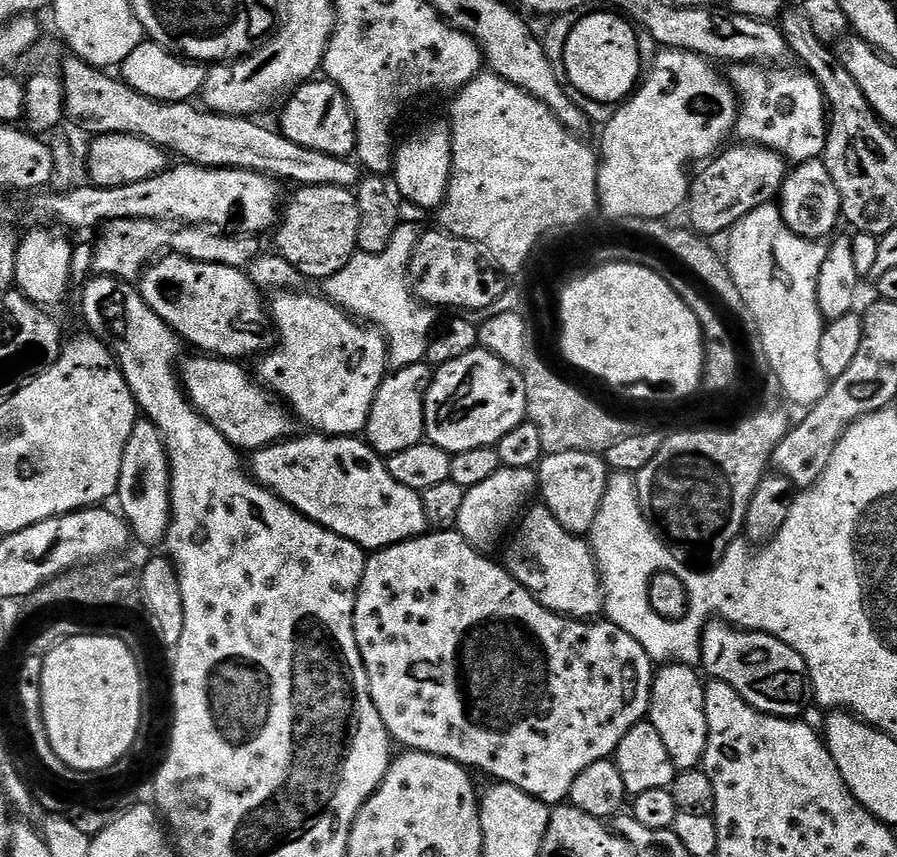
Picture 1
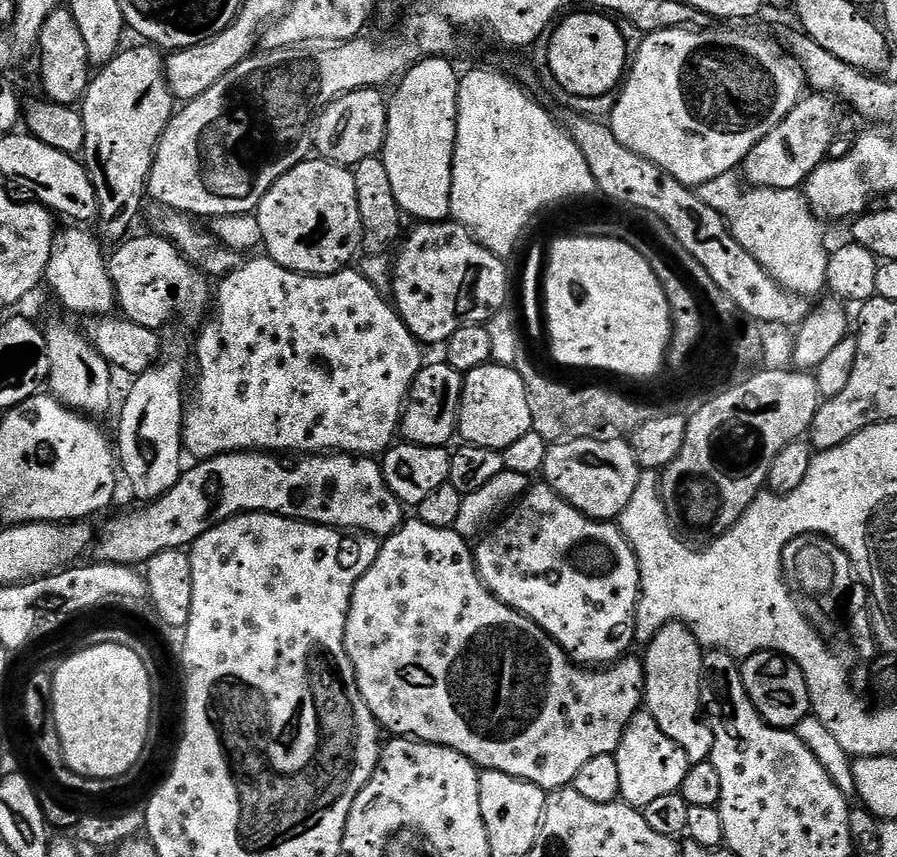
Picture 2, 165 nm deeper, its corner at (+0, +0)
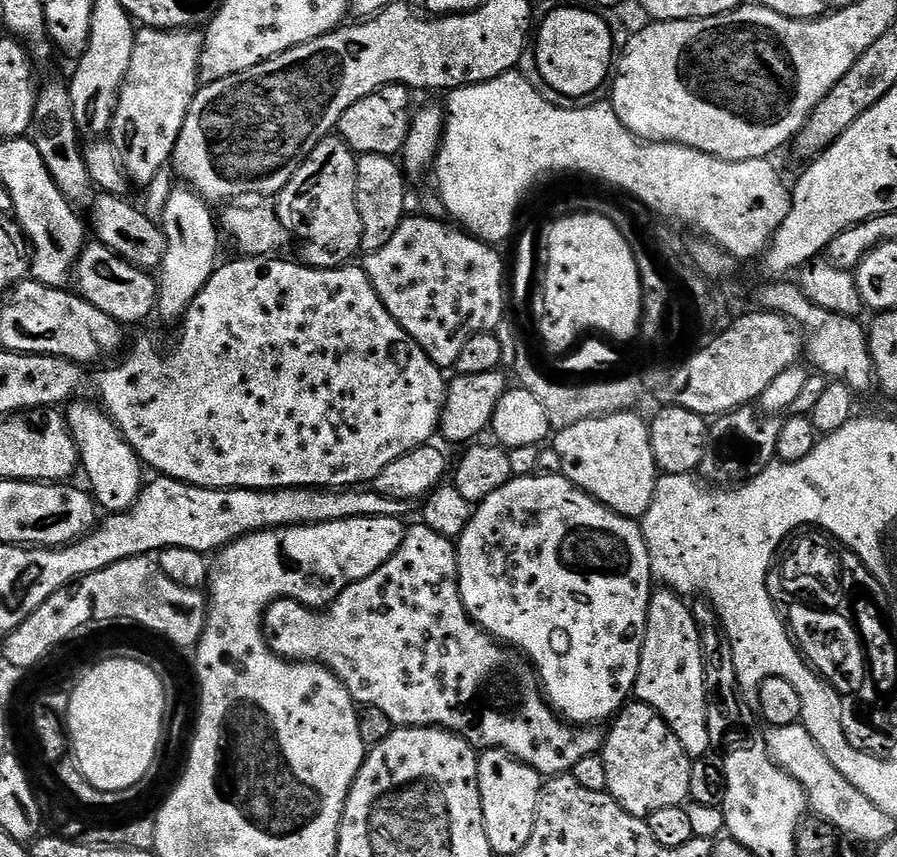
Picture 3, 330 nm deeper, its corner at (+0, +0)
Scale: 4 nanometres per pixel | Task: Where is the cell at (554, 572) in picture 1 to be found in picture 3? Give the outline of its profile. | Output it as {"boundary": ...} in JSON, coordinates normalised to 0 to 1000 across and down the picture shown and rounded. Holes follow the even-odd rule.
{"boundary":[[[628,553],[602,554],[572,555],[564,562],[564,567],[555,567],[555,572],[551,572],[551,576],[546,576],[546,581],[530,589],[520,618],[515,618],[513,629],[507,631],[513,697],[520,716],[534,730],[536,737],[542,737],[548,746],[579,758],[592,771],[602,796],[604,811],[624,839],[632,840],[635,845],[664,847],[670,844],[668,840],[681,841],[706,811],[709,802],[713,760],[718,753],[720,726],[722,725],[722,704],[729,690],[725,651],[720,642],[718,622],[710,608],[682,597],[674,588],[667,587],[661,579],[635,564]]]}

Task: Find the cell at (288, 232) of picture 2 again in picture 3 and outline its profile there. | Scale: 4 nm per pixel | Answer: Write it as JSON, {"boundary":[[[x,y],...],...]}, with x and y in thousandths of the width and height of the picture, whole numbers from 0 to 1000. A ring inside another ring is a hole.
{"boundary":[[[367,156],[350,170],[350,175],[336,189],[334,196],[323,212],[307,230],[305,242],[312,265],[318,272],[334,279],[333,302],[344,313],[378,313],[387,309],[392,298],[401,294],[404,254],[399,254],[397,235],[397,183],[398,179],[388,172],[378,158]]]}

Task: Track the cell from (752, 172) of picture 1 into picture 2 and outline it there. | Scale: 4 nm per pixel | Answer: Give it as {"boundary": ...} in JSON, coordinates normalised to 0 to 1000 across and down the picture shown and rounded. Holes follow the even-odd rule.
{"boundary":[[[901,110],[893,114],[885,128],[881,128],[881,133],[876,133],[876,138],[836,175],[827,193],[828,209],[839,219],[892,219],[913,191],[923,186],[925,170],[934,161],[932,125],[933,118],[926,112]]]}

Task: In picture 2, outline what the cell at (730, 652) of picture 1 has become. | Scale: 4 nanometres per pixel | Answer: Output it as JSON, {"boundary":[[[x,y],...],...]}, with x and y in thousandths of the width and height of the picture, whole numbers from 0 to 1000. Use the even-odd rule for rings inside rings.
{"boundary":[[[843,761],[828,767],[825,785],[836,819],[841,819],[847,837],[864,849],[886,851],[887,845],[904,832],[905,816],[899,791],[892,778],[878,767],[867,761]]]}

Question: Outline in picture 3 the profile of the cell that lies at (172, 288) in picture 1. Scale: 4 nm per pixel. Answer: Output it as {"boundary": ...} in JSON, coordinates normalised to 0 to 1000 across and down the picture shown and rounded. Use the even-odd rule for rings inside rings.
{"boundary":[[[103,282],[95,288],[85,303],[82,314],[82,331],[88,344],[96,352],[109,357],[114,366],[123,366],[135,380],[152,378],[166,368],[171,368],[174,357],[175,328],[169,327],[159,313],[152,313],[145,306],[124,294],[117,285]],[[89,335],[89,336],[88,336]]]}

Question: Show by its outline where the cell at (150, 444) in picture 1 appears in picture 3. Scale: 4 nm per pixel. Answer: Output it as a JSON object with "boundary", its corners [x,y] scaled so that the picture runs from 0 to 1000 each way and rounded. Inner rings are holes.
{"boundary":[[[208,217],[193,218],[192,225],[185,231],[185,245],[179,250],[176,260],[185,278],[185,296],[181,296],[176,314],[172,364],[185,377],[195,379],[204,375],[210,358],[241,316],[241,293],[245,289],[247,271],[243,265],[237,239]]]}

